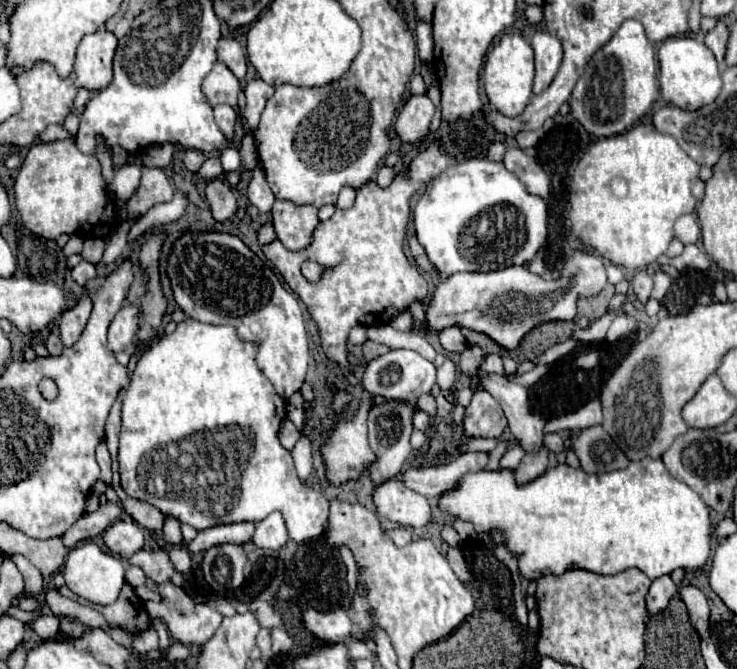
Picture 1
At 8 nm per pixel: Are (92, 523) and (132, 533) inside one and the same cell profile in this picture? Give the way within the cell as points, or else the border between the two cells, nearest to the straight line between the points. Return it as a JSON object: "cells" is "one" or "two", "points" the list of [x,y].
{"cells":"two","points":[[100,538],[103,535],[103,532],[105,532],[105,530],[114,521],[116,521],[116,519],[119,519],[122,516],[122,513],[124,512]]}

